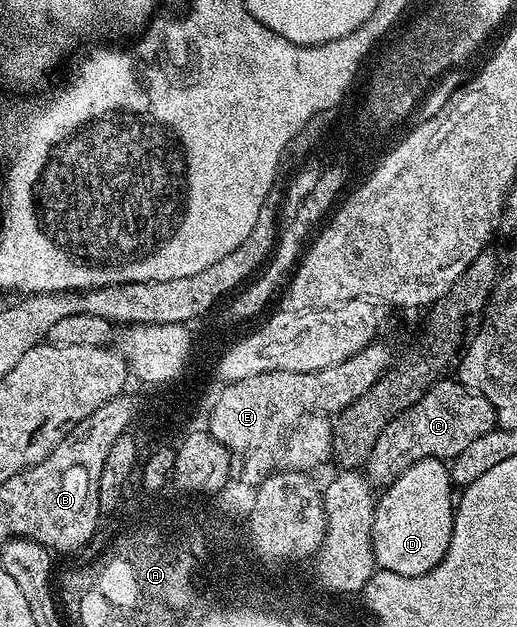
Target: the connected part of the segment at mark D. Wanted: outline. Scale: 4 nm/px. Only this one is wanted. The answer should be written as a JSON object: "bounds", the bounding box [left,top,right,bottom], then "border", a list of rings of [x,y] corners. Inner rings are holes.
{"bounds":[373,458,455,576],"border":[[[424,458],[411,464],[404,472],[397,475],[392,482],[380,491],[373,507],[373,560],[380,569],[390,570],[399,576],[423,576],[423,572],[431,572],[449,547],[453,531],[453,515],[455,513],[455,492],[451,487],[447,466],[442,459]]]}

